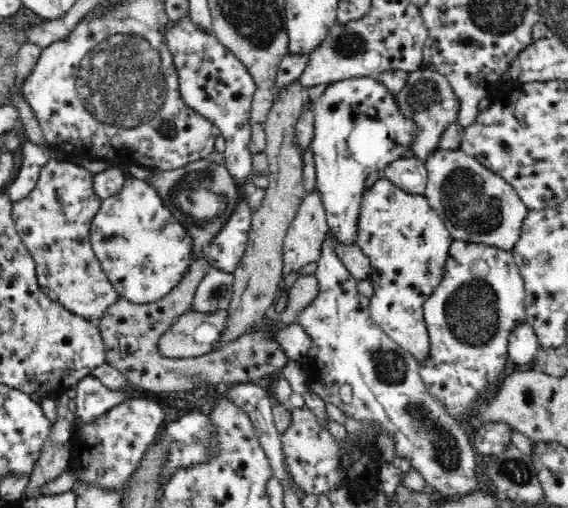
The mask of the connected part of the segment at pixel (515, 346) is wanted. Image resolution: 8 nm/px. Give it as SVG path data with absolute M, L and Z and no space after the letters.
M526 321L515 323L515 327L509 331L508 357L510 366L515 368L531 368L537 351L537 339L532 325Z

